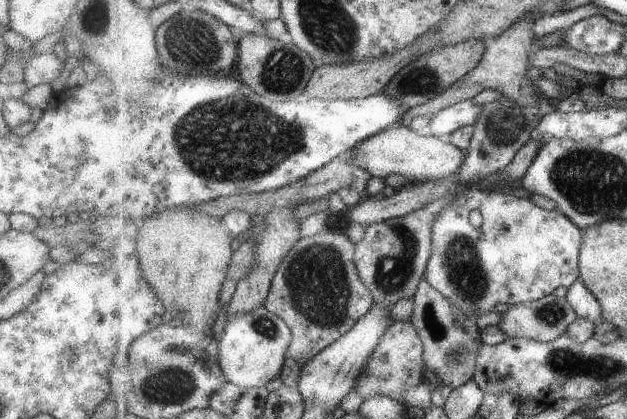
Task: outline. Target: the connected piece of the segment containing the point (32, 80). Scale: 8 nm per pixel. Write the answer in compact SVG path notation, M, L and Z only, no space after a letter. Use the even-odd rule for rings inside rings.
M45 52L40 55L31 55L27 57L27 61L23 67L23 78L27 89L32 89L36 85L42 83L50 83L58 77L63 70L60 61L54 56L53 52Z

